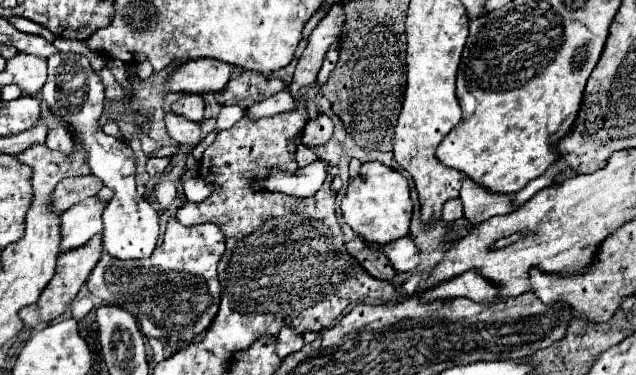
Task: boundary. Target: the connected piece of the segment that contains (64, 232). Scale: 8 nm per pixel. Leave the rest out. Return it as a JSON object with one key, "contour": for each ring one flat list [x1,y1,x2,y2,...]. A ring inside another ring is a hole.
{"contour":[[89,197,65,213,61,213,61,253,85,245,93,235,101,233,101,213,107,203,97,197]]}

